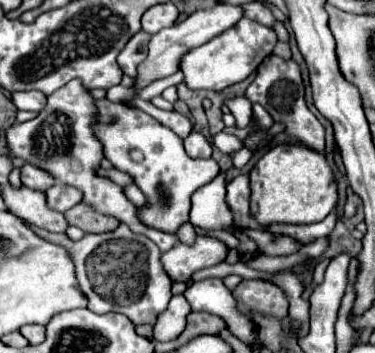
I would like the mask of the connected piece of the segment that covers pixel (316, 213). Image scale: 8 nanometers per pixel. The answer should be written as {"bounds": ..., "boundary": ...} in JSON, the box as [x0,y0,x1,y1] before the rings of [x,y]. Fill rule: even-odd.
{"bounds":[249,144,337,228],"boundary":[[[301,144],[269,148],[251,168],[249,182],[249,214],[263,228],[271,224],[313,224],[323,220],[337,204],[337,184],[325,156]]]}

